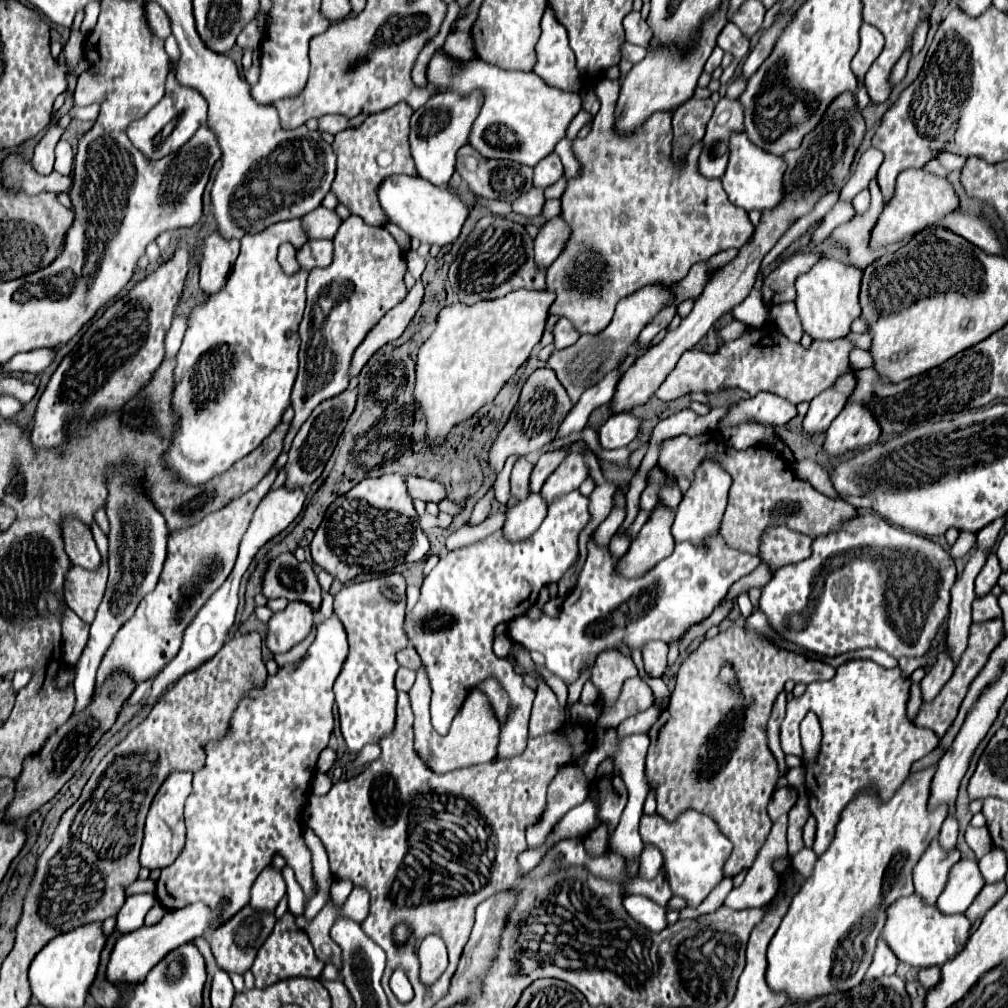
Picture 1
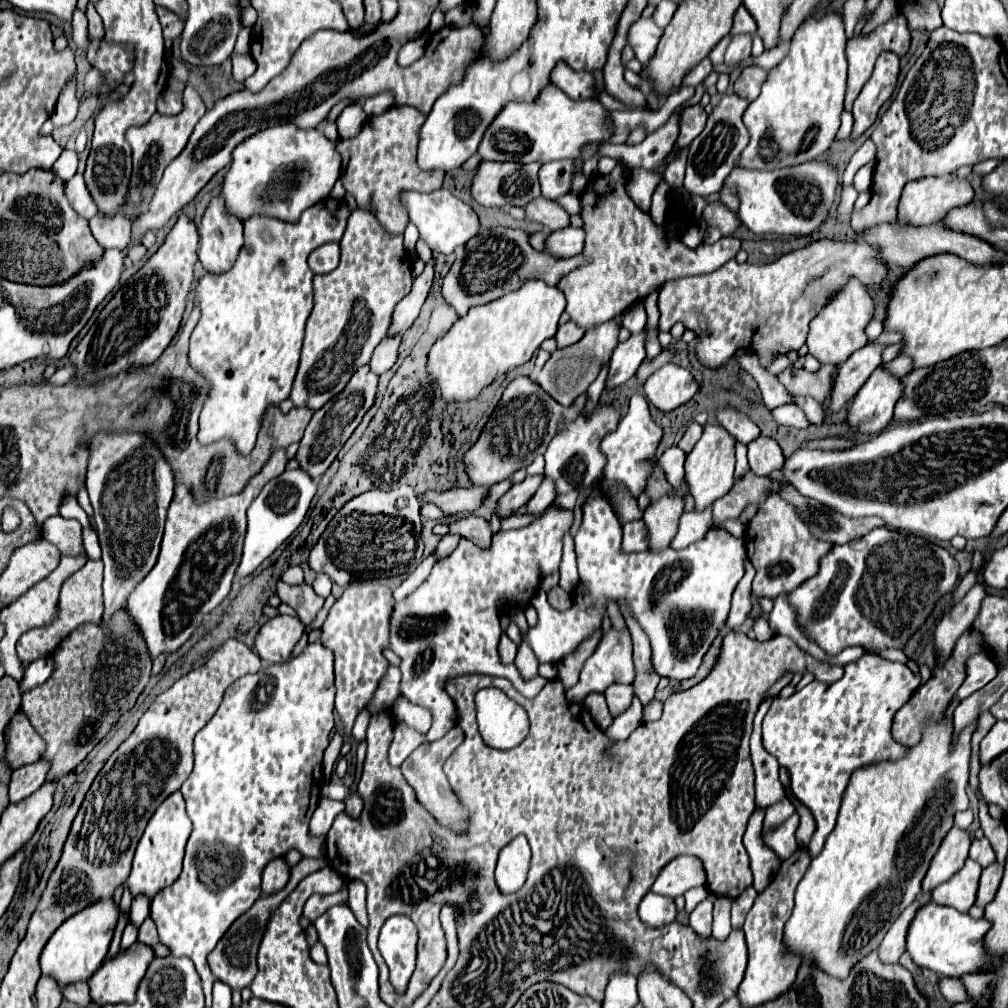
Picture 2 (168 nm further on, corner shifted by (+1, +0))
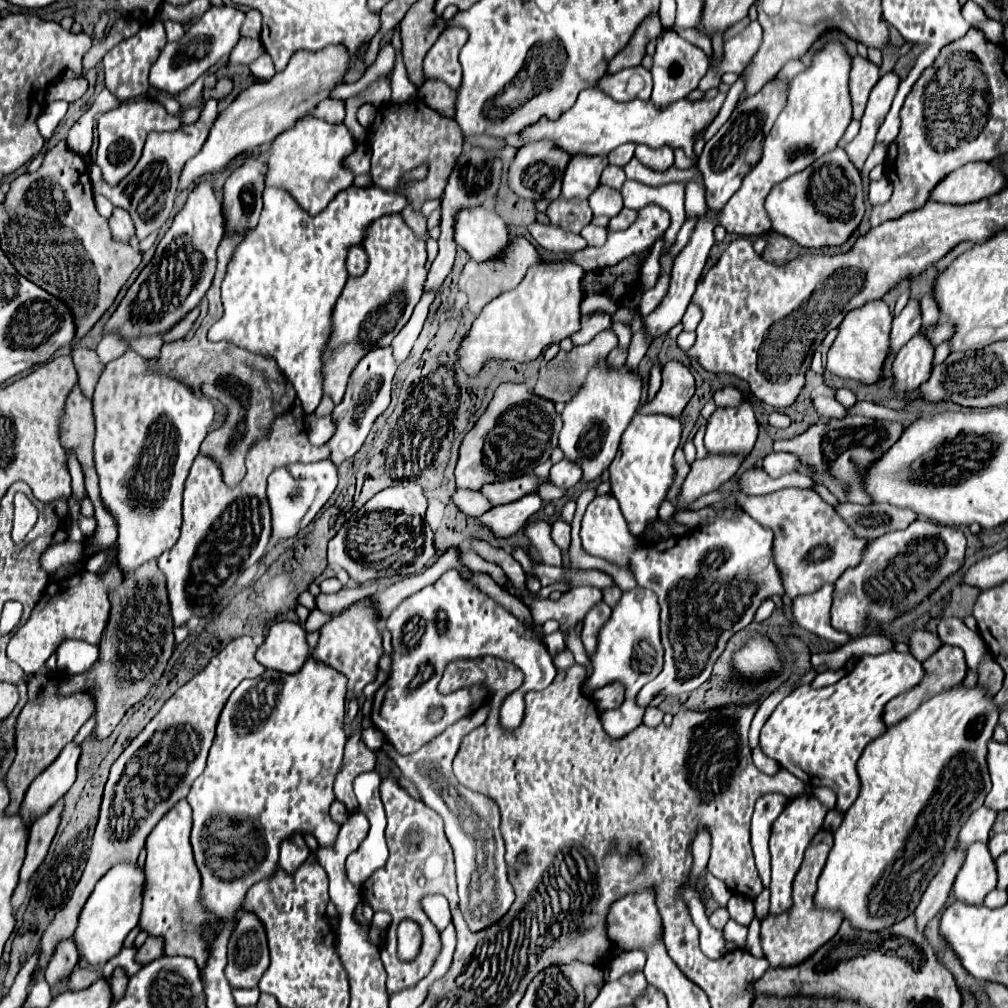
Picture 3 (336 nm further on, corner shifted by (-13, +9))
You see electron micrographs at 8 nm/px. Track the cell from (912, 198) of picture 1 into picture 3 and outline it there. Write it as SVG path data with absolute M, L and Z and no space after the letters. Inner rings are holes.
M967 163L941 179L931 191L931 201L973 203L999 193L1005 187L1005 175L991 163Z

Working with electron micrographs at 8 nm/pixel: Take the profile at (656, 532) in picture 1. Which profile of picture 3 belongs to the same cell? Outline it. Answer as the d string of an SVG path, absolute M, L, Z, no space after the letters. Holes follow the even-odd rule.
M707 455L705 459L695 461L679 491L677 505L683 511L687 511L689 505L697 501L701 495L707 495L719 489L725 481L729 481L737 473L741 461L743 457L731 457L731 455L725 455L725 457Z

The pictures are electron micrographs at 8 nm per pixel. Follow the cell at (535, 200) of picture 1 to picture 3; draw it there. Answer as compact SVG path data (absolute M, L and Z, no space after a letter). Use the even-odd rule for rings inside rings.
M557 197L549 203L547 217L551 219L551 225L561 227L571 233L579 233L585 225L591 223L593 213L591 213L587 201Z

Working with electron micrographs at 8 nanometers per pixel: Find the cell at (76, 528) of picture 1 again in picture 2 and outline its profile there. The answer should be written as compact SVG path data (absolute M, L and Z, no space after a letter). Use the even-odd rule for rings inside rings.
M51 516L43 522L43 538L55 544L61 554L83 554L81 524L77 520L67 520L61 516Z

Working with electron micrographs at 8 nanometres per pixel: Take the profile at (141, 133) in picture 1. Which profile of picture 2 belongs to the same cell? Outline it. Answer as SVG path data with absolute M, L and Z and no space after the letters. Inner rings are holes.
M187 86L183 92L183 104L185 104L185 108L179 116L153 114L145 126L129 128L129 132L125 134L127 142L133 148L133 172L131 172L131 184L129 184L129 192L125 196L125 204L121 206L121 214L131 222L149 210L149 202L151 202L155 188L163 176L163 170L181 154L195 124L205 114L205 104L191 86Z

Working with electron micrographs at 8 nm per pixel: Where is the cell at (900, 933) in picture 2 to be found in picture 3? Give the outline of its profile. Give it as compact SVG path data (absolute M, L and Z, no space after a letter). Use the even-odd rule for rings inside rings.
M953 849L947 855L939 873L931 879L927 891L921 897L921 903L915 909L915 927L917 927L917 931L923 931L925 925L945 907L947 897L949 897L951 887L953 887L953 881L955 881L955 875L957 875L959 867L963 865L963 859L965 859L965 853Z

